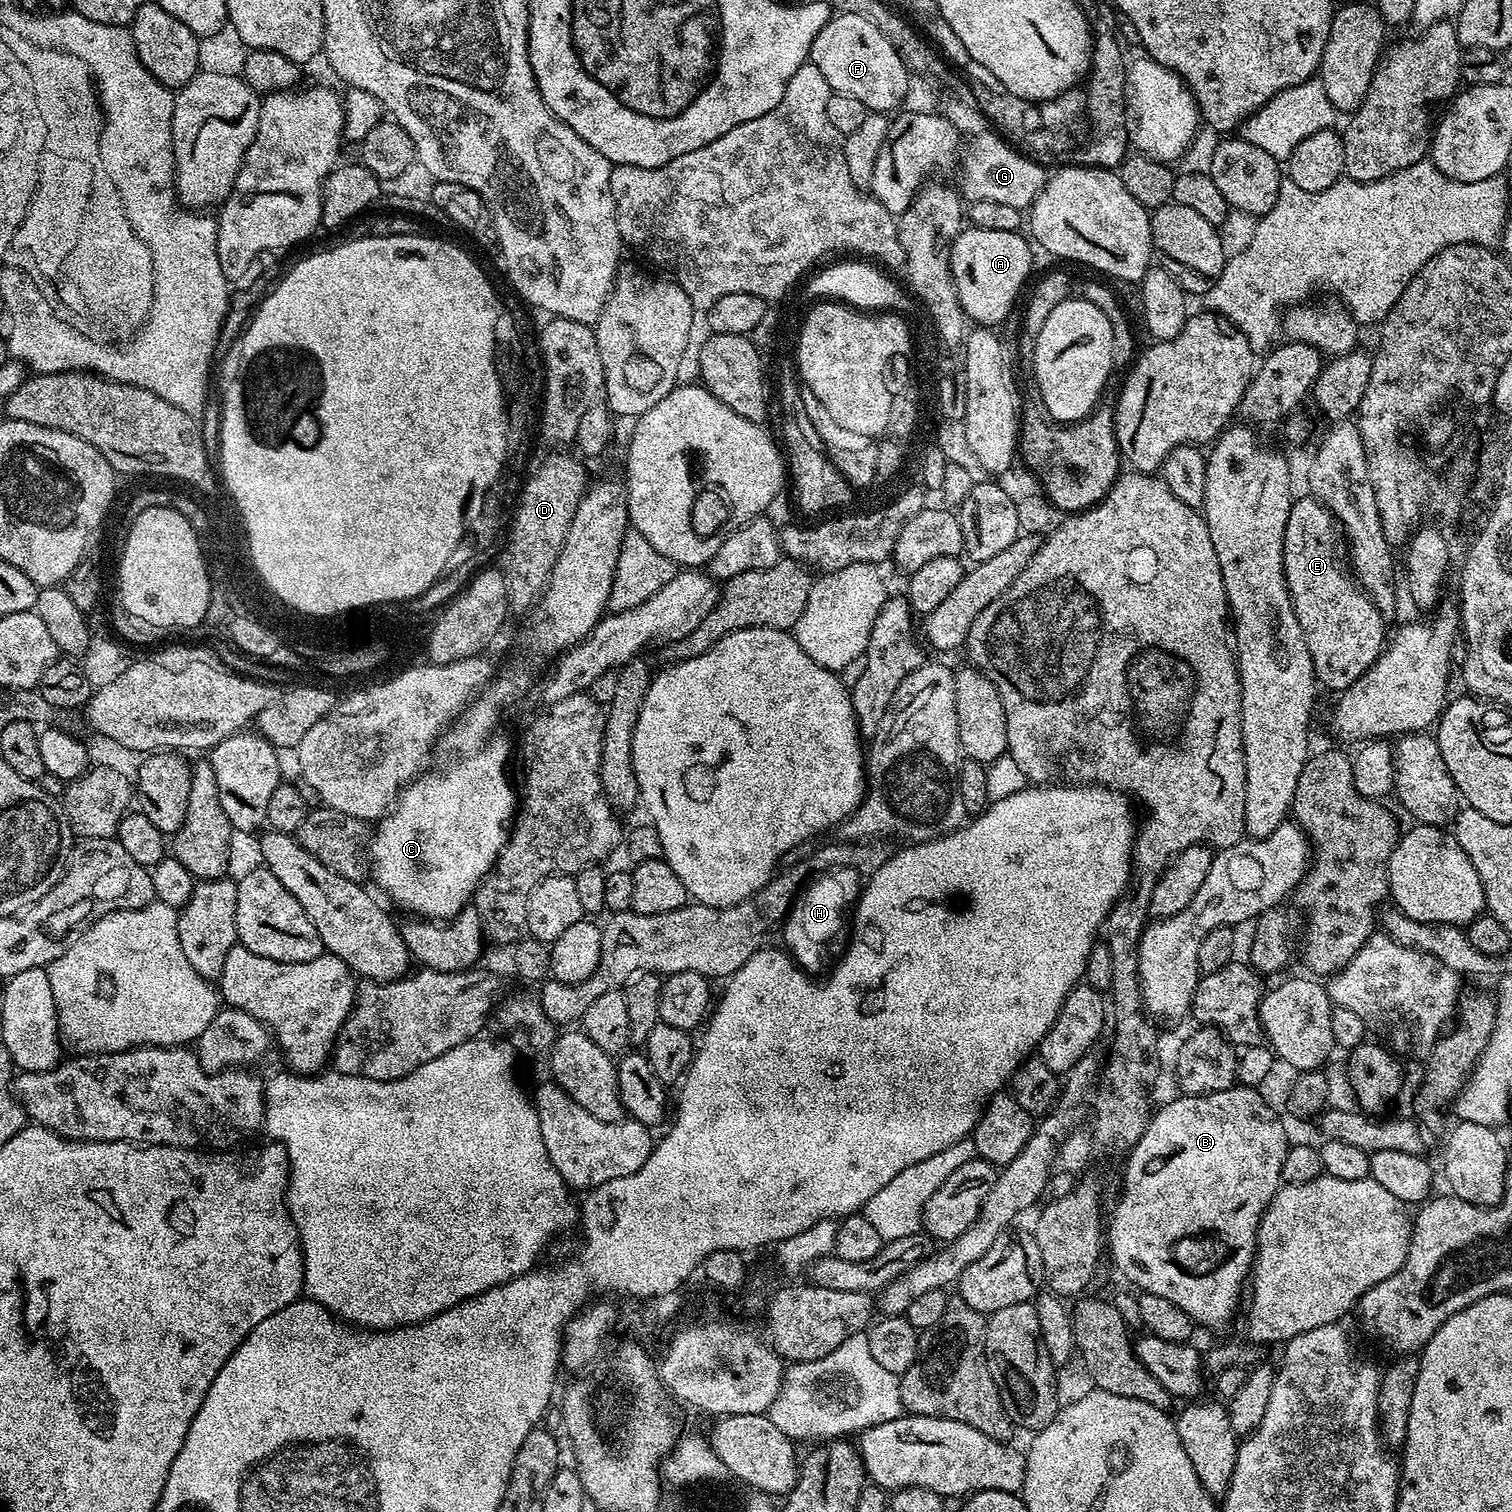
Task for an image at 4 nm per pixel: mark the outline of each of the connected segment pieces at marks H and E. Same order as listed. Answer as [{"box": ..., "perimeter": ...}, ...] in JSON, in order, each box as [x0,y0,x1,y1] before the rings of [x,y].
[{"box":[782,868,861,975],"perimeter":[[[836,868],[834,871],[823,872],[816,877],[813,877],[804,887],[803,890],[797,895],[796,899],[792,902],[787,914],[785,915],[782,929],[785,949],[791,956],[791,959],[797,964],[801,971],[807,972],[809,975],[817,975],[816,972],[823,973],[829,969],[836,960],[836,957],[841,955],[843,949],[843,941],[838,941],[843,926],[846,926],[846,900],[849,892],[857,893],[861,885],[860,874],[849,868]]]},{"box":[1284,498,1386,694],"perimeter":[[[1296,498],[1292,501],[1290,518],[1286,522],[1286,534],[1284,535],[1284,577],[1288,583],[1288,593],[1292,599],[1292,608],[1296,612],[1298,622],[1302,626],[1304,641],[1310,650],[1310,658],[1314,662],[1314,674],[1317,681],[1323,687],[1325,684],[1326,687],[1333,688],[1333,693],[1339,694],[1345,692],[1350,686],[1354,686],[1354,682],[1358,682],[1358,678],[1362,678],[1362,674],[1366,674],[1366,670],[1370,670],[1370,666],[1374,666],[1374,662],[1380,657],[1381,652],[1384,651],[1386,647],[1386,632],[1384,636],[1386,620],[1385,617],[1380,615],[1379,610],[1376,608],[1376,603],[1364,593],[1364,589],[1356,583],[1353,573],[1346,567],[1346,537],[1339,520],[1333,516],[1331,510],[1326,505],[1313,498],[1307,498],[1307,500]]]}]

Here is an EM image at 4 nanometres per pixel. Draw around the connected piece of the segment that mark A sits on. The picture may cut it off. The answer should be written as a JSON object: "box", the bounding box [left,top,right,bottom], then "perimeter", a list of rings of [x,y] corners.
{"box":[949,226,1031,326],"perimeter":[[[971,226],[965,227],[951,242],[949,268],[952,282],[957,288],[958,302],[964,315],[973,325],[997,326],[1011,314],[1020,296],[1020,287],[1029,283],[1031,247],[1029,237],[1020,232],[982,230]]]}

